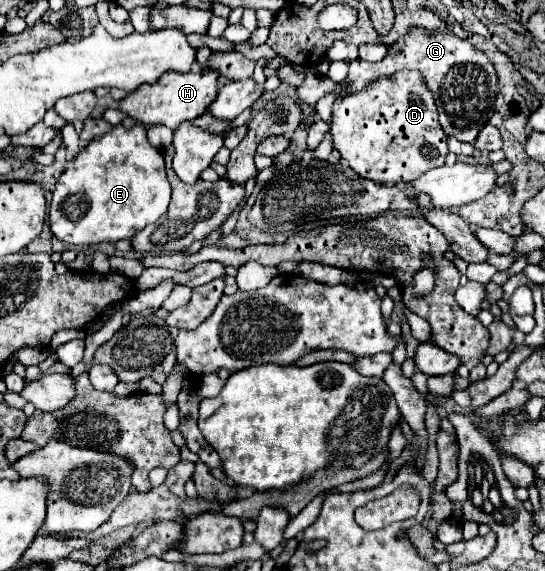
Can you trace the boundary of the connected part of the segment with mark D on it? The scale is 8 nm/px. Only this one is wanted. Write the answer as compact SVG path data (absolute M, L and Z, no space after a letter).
M398 71L388 77L380 77L372 81L362 91L350 93L340 99L332 107L332 123L334 147L348 161L348 165L360 173L360 177L368 177L372 181L380 181L382 185L394 185L398 181L414 181L422 173L432 167L444 165L444 157L448 153L446 133L438 121L436 99L428 85L424 83L424 75L420 71Z

